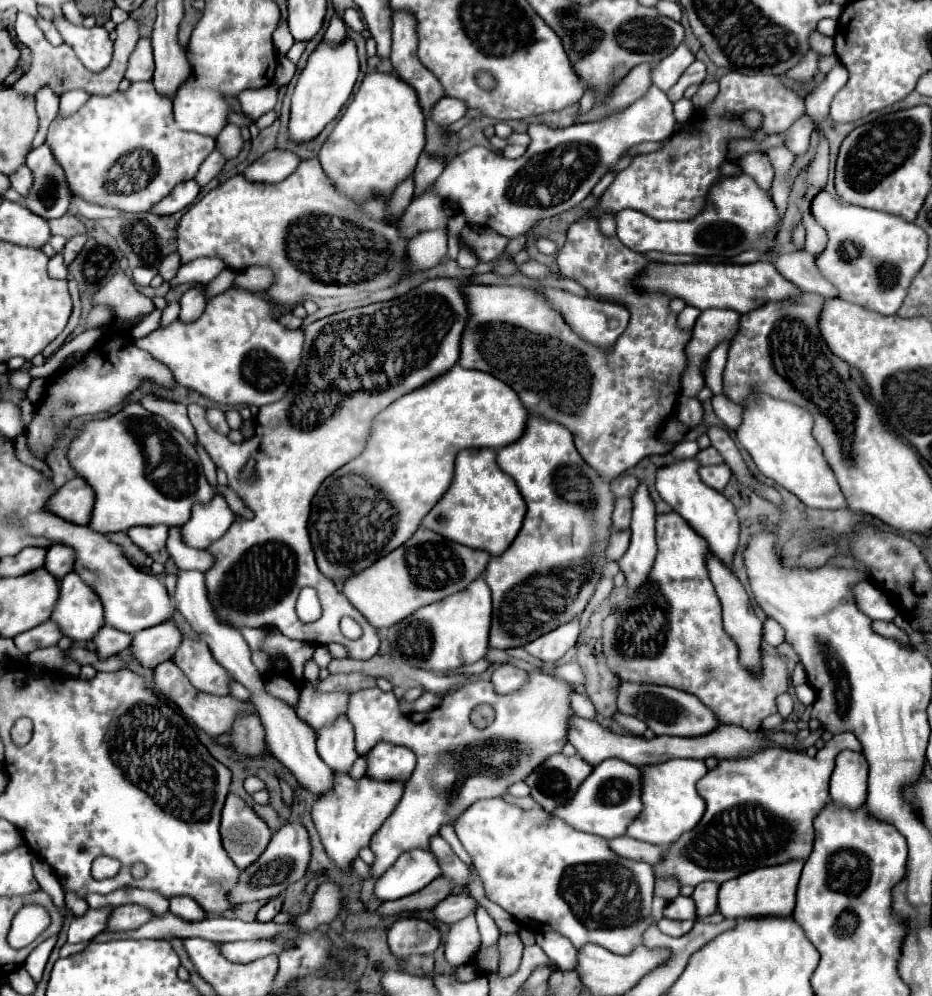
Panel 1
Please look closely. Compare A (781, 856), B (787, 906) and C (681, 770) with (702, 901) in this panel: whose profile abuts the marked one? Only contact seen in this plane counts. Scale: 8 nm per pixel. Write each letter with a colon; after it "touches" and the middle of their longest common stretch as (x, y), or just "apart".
A: touches (709, 880)
B: touches (717, 897)
C: apart

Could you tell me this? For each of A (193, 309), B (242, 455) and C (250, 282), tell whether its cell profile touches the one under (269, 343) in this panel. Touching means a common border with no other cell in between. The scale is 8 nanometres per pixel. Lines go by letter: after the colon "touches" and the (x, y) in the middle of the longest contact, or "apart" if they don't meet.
A: touches (198, 317)
B: touches (295, 374)
C: touches (248, 289)

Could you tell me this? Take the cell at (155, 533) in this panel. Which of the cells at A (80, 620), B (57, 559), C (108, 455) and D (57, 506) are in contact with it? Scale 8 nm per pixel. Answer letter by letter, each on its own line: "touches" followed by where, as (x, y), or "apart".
A: apart
B: apart
C: touches (149, 526)
D: apart

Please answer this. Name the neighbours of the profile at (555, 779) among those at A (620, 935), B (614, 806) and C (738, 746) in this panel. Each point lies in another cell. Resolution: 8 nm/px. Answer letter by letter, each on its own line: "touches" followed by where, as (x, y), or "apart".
A: touches (543, 808)
B: touches (573, 792)
C: touches (584, 759)

